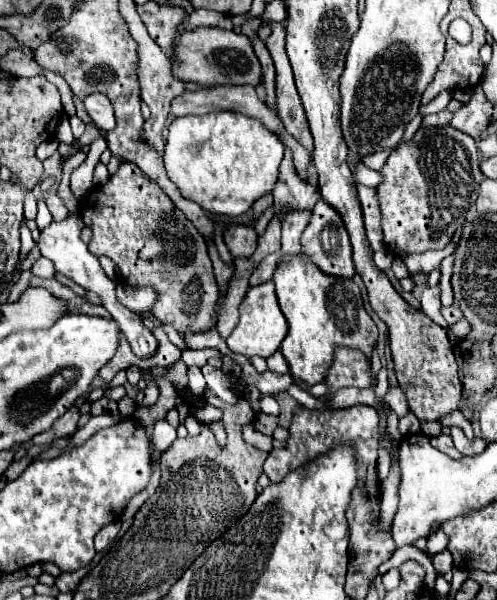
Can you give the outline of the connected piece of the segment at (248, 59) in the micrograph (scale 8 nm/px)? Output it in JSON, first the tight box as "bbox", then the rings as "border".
{"bbox":[171,27,261,87],"border":[[[195,27],[191,31],[177,33],[177,41],[171,47],[173,61],[171,61],[171,73],[175,79],[183,83],[197,83],[201,87],[213,87],[213,85],[257,85],[261,81],[261,65],[253,53],[251,41],[243,33],[225,31],[221,27]]]}

